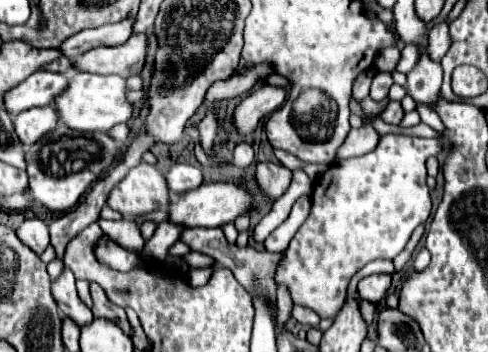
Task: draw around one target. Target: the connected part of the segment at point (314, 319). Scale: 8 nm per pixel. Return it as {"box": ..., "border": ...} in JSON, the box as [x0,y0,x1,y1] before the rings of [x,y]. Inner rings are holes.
{"box":[292,305,320,327],"border":[[[294,305],[294,307],[292,307],[292,317],[294,317],[298,323],[302,323],[304,327],[318,327],[318,323],[320,323],[320,317],[318,317],[312,309],[302,307],[302,305]]]}

